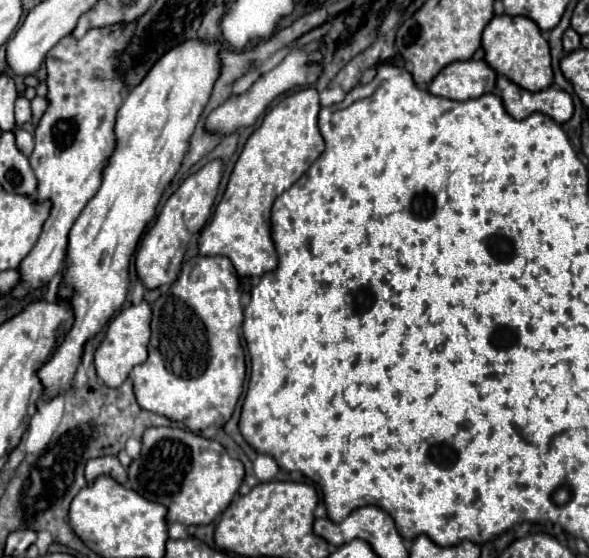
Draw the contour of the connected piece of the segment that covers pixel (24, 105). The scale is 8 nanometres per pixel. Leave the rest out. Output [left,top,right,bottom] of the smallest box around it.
[16,97,32,125]

